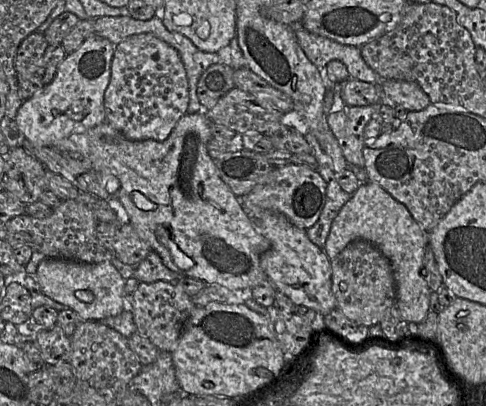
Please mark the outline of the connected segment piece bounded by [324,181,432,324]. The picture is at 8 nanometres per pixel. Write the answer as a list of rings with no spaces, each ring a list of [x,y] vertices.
[[[361,183],[341,208],[332,222],[324,252],[332,260],[356,240],[372,243],[389,260],[396,288],[395,306],[407,322],[422,322],[430,310],[429,300],[432,292],[421,274],[427,232],[401,202],[376,183]]]

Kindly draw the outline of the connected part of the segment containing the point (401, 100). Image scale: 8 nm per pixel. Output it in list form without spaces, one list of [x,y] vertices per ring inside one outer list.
[[[383,80],[384,98],[392,105],[400,105],[408,112],[421,111],[431,104],[429,96],[415,82]]]

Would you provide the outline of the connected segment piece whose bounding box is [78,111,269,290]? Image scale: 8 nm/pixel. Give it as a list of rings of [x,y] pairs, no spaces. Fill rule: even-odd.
[[[204,111],[197,113],[186,113],[182,116],[170,136],[164,141],[141,140],[132,141],[125,138],[120,132],[115,130],[109,123],[104,122],[92,129],[87,130],[78,138],[78,155],[83,159],[88,159],[96,171],[110,173],[120,181],[120,190],[117,200],[126,210],[129,223],[134,227],[138,235],[156,252],[163,264],[170,270],[189,278],[202,280],[206,284],[217,284],[230,290],[252,289],[256,285],[266,280],[261,268],[261,256],[269,249],[269,242],[257,231],[248,213],[245,211],[241,201],[221,179],[215,161],[209,156],[207,144],[212,137],[210,130],[210,120]]]

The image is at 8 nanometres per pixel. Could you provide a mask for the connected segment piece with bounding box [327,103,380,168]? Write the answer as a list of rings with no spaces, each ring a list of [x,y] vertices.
[[[379,104],[369,106],[345,106],[341,111],[327,115],[328,125],[341,147],[350,166],[365,167],[363,149],[364,130],[379,109]]]

